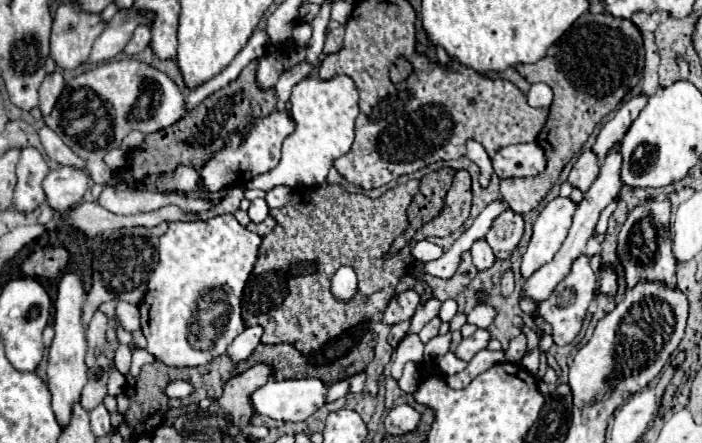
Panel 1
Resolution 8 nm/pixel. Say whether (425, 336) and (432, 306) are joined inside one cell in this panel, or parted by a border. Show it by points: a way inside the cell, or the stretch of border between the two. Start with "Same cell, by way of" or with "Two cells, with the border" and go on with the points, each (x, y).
Two cells, with the border (418, 334), (430, 320), (438, 317)

